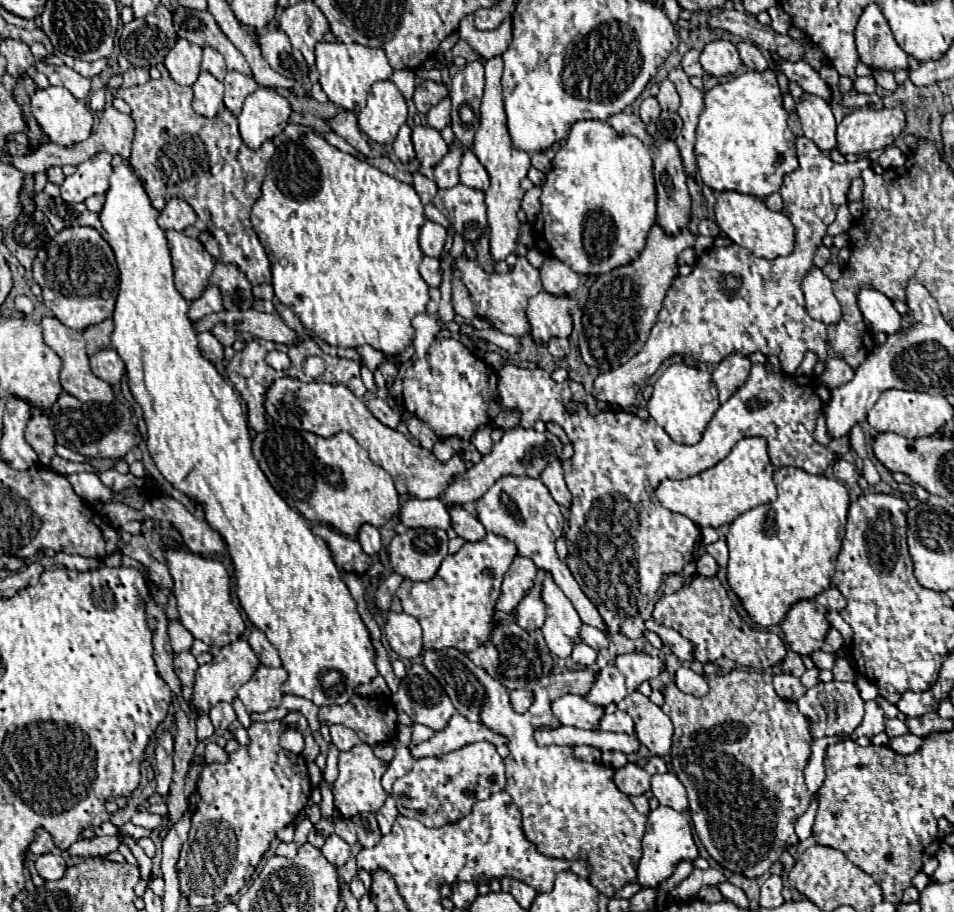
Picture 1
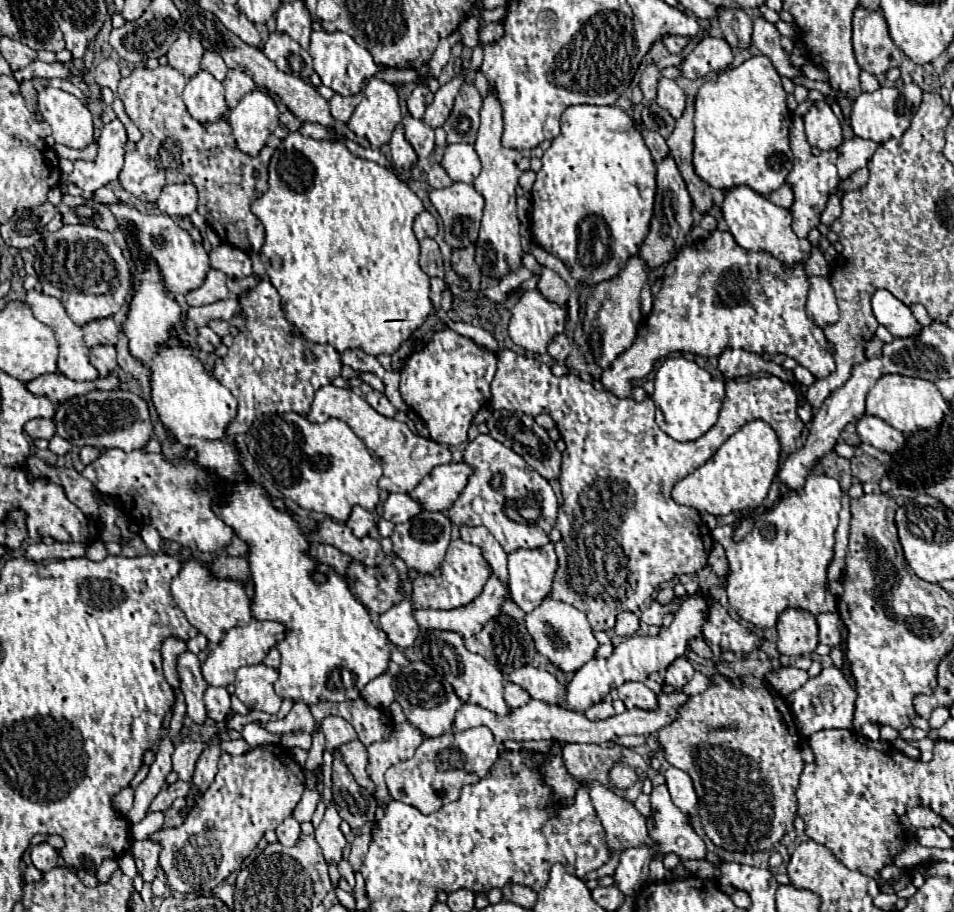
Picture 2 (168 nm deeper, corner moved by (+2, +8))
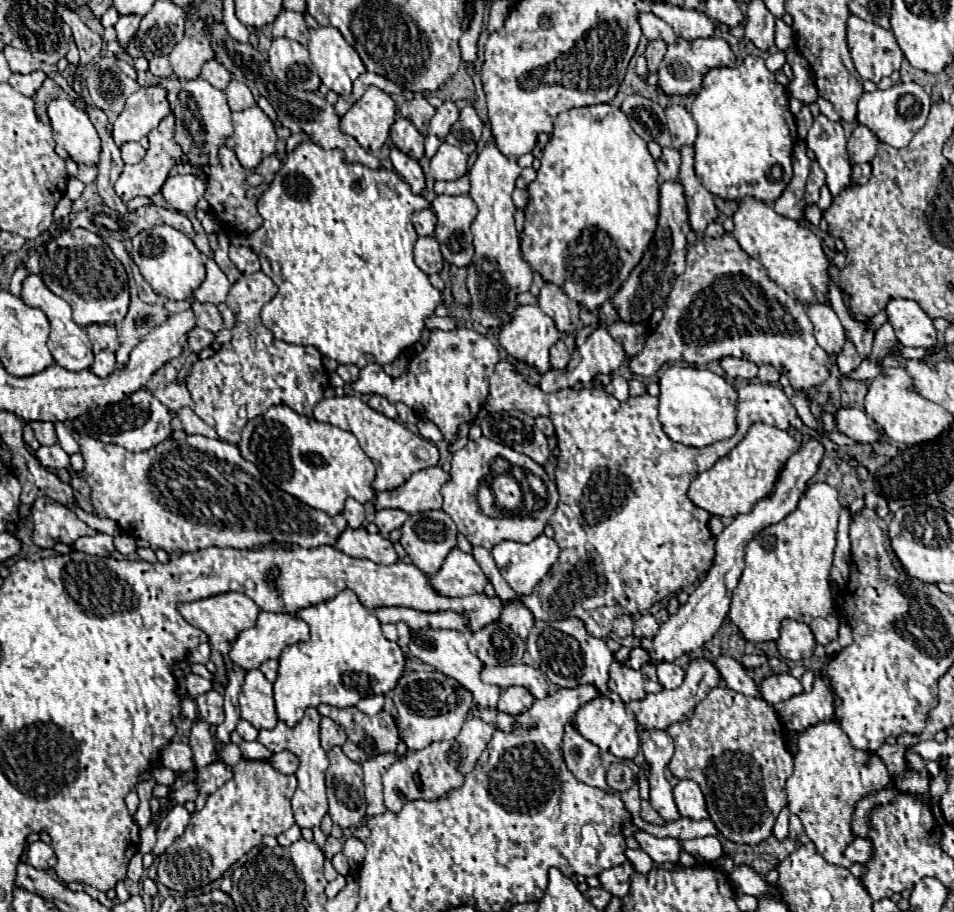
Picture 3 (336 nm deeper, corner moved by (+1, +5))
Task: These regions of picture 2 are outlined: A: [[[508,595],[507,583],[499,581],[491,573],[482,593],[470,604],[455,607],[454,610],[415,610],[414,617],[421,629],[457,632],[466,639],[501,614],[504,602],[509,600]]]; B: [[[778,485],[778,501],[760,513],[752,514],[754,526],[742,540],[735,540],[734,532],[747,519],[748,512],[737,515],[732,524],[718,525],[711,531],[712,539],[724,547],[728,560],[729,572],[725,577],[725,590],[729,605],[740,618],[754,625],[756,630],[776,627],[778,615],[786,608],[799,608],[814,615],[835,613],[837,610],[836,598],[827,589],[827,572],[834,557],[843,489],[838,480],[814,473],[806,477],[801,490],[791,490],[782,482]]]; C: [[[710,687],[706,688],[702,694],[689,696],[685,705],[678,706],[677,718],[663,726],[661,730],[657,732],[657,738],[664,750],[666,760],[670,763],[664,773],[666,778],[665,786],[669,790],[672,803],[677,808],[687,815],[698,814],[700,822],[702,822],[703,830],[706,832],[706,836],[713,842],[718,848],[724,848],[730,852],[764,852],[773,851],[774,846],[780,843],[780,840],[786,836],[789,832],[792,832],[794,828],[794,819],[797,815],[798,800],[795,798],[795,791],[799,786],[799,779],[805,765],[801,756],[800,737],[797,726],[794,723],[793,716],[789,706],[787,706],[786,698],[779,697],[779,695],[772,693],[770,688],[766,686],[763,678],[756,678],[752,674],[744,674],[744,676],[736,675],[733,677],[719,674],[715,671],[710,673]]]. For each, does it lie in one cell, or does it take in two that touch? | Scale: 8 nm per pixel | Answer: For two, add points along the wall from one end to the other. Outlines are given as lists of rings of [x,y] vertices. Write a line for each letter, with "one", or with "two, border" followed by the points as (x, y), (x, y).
A: one
B: one
C: two, border (670, 766), (678, 767), (689, 775), (697, 796), (697, 813)

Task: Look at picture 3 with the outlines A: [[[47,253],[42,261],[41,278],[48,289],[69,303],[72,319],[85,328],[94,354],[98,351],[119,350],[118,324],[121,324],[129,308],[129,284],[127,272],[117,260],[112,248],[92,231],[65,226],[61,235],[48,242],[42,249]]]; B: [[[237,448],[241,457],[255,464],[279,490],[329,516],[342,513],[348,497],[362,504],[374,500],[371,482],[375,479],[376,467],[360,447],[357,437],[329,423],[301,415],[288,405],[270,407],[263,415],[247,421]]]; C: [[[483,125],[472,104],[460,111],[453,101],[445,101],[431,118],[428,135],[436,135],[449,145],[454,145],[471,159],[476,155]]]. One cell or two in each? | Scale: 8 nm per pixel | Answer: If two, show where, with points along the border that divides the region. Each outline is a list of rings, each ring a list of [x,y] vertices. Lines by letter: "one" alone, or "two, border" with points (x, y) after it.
A: two, border (83, 327), (92, 323), (112, 324), (116, 327)
B: one
C: two, border (460, 111), (457, 120), (450, 127), (444, 139)

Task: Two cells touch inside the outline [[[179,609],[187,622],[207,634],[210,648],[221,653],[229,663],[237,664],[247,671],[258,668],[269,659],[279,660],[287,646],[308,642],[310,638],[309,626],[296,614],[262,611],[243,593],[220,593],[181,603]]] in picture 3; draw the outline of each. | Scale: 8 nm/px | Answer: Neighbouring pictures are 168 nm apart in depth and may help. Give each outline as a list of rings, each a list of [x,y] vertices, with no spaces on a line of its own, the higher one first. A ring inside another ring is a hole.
[[[236,592],[220,593],[213,597],[181,603],[179,609],[187,622],[207,634],[210,648],[217,650],[226,660],[235,638],[241,631],[255,625],[260,613],[260,607],[252,599],[243,593]]]
[[[260,610],[255,625],[241,631],[233,641],[231,651],[228,654],[228,661],[249,671],[258,668],[269,659],[279,660],[281,653],[287,646],[308,642],[308,638],[310,638],[309,626],[296,614],[272,613]]]

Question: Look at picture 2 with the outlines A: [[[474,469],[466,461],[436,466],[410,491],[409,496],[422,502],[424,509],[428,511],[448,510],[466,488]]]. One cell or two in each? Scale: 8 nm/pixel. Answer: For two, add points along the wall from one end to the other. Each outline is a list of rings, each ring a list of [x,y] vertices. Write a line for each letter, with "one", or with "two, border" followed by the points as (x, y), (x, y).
A: one

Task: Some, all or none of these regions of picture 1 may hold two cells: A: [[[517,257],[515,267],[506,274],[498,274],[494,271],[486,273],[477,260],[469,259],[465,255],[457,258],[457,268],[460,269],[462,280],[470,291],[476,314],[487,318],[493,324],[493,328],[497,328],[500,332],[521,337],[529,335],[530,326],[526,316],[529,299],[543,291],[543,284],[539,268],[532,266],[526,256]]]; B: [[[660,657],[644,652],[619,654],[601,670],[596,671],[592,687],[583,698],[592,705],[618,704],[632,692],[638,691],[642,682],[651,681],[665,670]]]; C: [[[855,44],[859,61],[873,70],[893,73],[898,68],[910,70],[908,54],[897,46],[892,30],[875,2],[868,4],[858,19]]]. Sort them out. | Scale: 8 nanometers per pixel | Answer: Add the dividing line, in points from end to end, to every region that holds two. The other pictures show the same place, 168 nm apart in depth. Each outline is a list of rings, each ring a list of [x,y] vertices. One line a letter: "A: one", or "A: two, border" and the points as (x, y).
A: one
B: one
C: one

